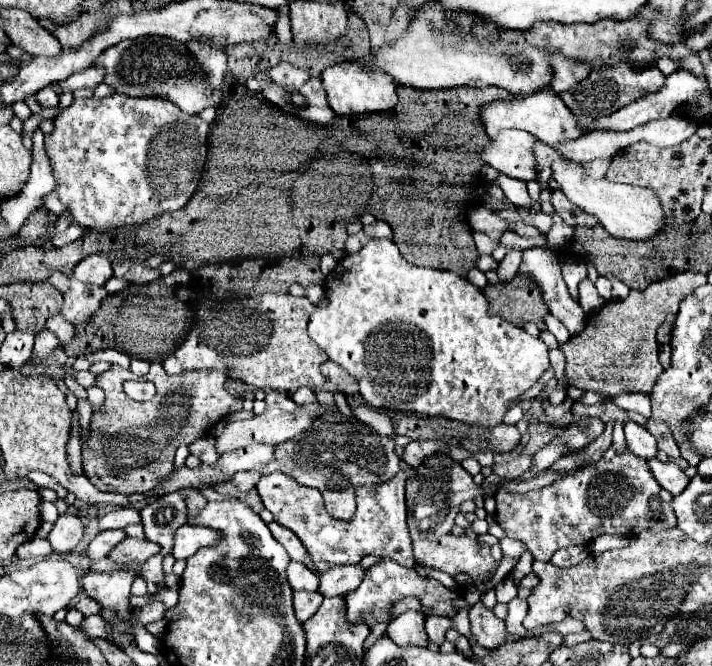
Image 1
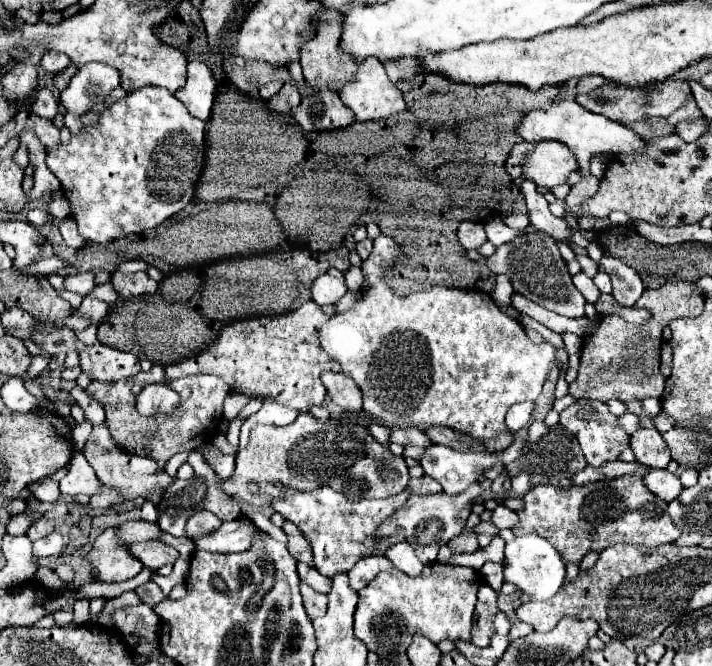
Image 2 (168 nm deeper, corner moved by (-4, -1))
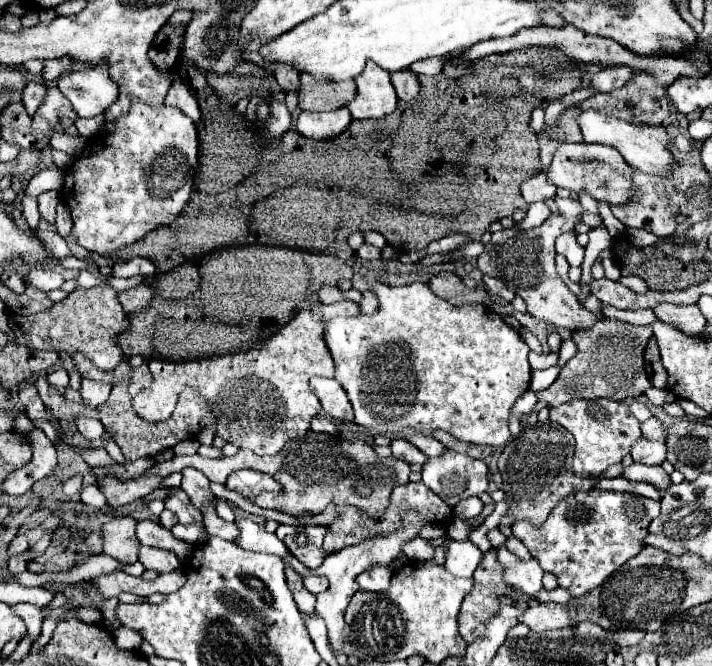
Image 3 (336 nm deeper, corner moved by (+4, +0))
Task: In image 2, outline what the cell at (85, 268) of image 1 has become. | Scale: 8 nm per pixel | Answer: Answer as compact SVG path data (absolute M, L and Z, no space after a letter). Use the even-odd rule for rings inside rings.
M78 272L64 278L64 288L82 296L86 296L94 286L94 272Z

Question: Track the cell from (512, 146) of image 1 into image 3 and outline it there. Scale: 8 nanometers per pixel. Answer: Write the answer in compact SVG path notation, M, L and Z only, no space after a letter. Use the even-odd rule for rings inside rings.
M560 143L554 159L550 163L548 175L546 175L550 185L564 187L568 191L588 191L596 201L604 203L626 203L630 193L632 193L632 181L630 181L630 165L622 159L622 155L608 147L608 145L588 145L588 143Z

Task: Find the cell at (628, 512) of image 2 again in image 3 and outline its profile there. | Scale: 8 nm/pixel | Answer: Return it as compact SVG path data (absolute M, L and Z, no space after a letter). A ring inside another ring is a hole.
M576 491L574 495L568 495L554 507L554 511L548 515L548 519L542 523L542 527L534 527L532 523L518 521L512 525L512 533L516 539L520 539L534 559L540 561L544 571L554 573L558 577L560 587L568 589L572 597L580 597L594 587L602 585L602 581L614 573L622 563L626 563L630 557L638 555L644 547L642 539L646 539L646 531L650 521L660 513L660 503L630 495L630 493L616 493L616 491Z

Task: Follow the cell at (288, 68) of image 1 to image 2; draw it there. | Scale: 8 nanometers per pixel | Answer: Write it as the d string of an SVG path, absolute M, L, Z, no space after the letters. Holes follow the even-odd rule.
M288 82L288 84L284 84L282 92L278 92L274 98L266 100L266 104L268 104L268 108L272 112L290 116L294 112L294 108L300 104L300 92L298 92L298 88L294 84Z

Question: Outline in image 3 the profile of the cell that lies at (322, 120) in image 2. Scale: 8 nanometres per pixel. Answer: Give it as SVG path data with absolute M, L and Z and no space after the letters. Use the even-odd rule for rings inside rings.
M346 107L328 111L328 113L302 111L298 117L298 123L296 123L296 129L308 139L320 141L320 139L340 135L350 125L350 121L352 121L352 117Z

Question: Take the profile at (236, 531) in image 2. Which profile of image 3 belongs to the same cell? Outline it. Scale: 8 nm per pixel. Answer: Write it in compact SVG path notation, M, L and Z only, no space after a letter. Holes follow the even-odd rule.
M238 519L236 521L236 527L238 527L238 539L236 539L236 545L242 547L242 549L248 549L248 551L264 551L264 553L274 553L278 557L284 557L288 555L288 549L286 545L274 535L274 533L268 533L264 529L264 525L258 525L254 523L252 519Z

